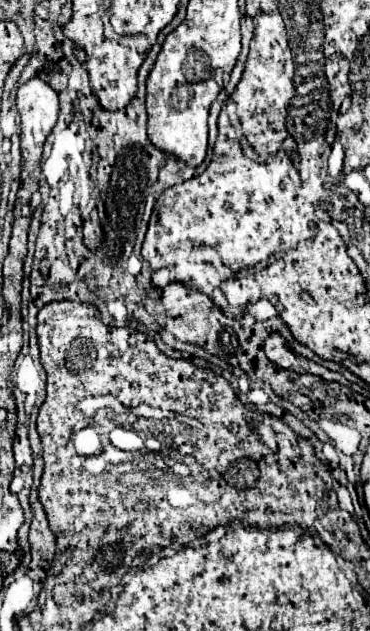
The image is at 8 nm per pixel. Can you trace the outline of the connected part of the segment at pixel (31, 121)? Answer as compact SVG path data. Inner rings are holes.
M33 77L27 83L23 83L17 91L17 109L21 115L21 151L23 151L23 163L21 163L21 189L17 193L17 205L29 205L31 195L39 187L39 177L41 177L41 153L43 153L43 143L47 135L51 133L53 125L57 123L59 115L59 99L57 93L41 79Z

